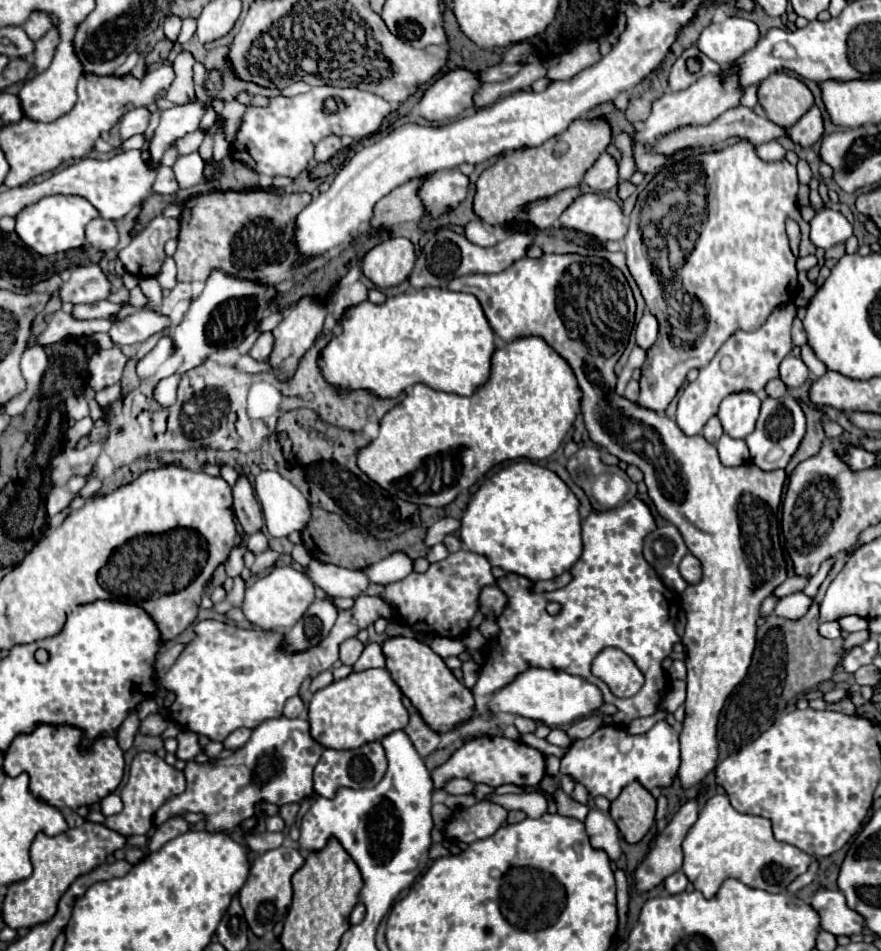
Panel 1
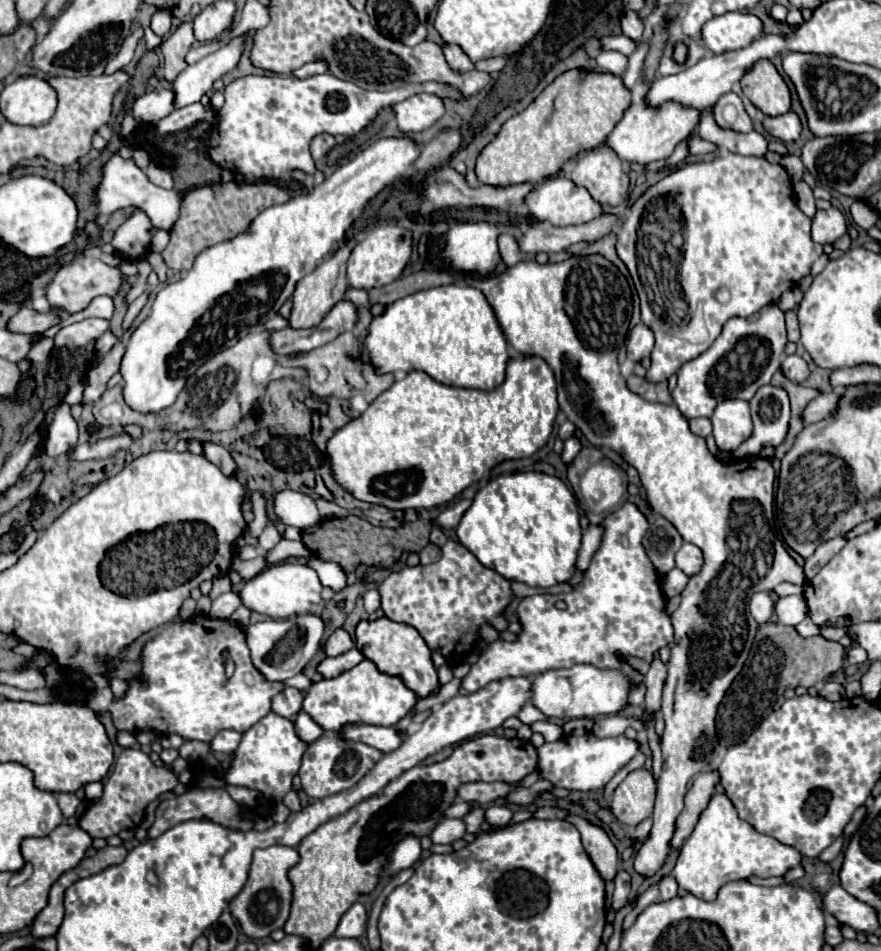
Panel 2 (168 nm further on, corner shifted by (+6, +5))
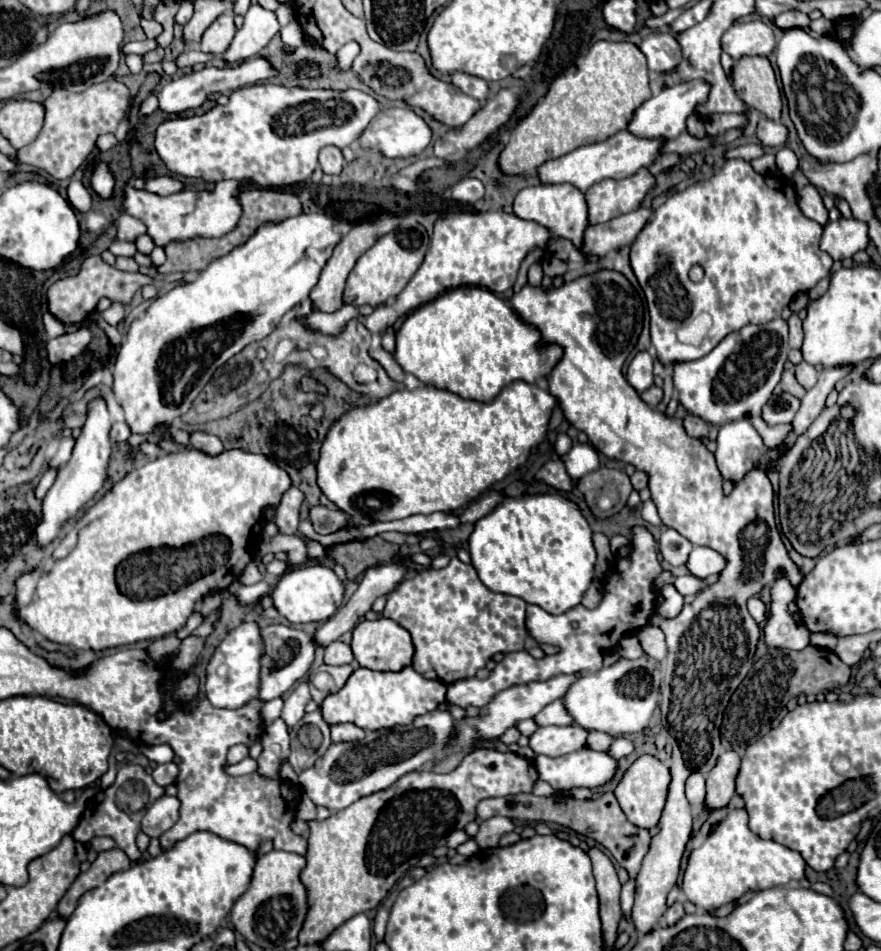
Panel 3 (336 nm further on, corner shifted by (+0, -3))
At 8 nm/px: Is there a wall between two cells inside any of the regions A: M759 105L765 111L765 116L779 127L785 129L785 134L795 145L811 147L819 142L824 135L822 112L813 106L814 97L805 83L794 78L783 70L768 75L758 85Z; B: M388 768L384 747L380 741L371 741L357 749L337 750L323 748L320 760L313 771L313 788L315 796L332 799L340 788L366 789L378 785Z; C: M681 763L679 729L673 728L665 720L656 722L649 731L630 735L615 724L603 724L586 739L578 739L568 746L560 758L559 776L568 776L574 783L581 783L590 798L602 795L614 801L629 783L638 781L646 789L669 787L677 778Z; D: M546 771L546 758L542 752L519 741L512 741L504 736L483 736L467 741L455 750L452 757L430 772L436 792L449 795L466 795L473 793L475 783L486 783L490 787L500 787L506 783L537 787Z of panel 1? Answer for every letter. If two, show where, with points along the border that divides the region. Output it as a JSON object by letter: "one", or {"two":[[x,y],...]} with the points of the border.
{"A":{"two":[[813,106],[799,118],[785,129]]},"B":"one","C":"one","D":{"two":[[474,783],[465,777],[452,778],[443,787],[442,791]]}}

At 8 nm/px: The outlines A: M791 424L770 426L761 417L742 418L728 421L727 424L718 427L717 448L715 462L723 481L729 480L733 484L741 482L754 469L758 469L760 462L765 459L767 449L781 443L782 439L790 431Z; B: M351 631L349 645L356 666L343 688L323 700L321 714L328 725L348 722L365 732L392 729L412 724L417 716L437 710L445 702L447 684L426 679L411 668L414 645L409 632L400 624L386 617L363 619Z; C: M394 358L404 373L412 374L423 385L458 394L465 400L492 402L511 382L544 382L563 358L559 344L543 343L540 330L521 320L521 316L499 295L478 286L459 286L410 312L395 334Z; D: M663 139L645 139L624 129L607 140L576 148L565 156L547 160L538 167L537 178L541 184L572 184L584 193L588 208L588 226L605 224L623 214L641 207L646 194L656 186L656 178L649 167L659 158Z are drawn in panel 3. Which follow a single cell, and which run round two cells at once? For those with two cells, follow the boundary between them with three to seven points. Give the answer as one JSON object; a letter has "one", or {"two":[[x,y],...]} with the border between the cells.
{"A":{"two":[[749,418],[758,434],[766,449]]},"B":{"two":[[356,666],[382,671],[398,671],[402,667],[410,666]]},"C":"one","D":{"two":[[647,169],[643,168],[623,178],[608,177],[602,179],[594,183],[584,193]]}}

